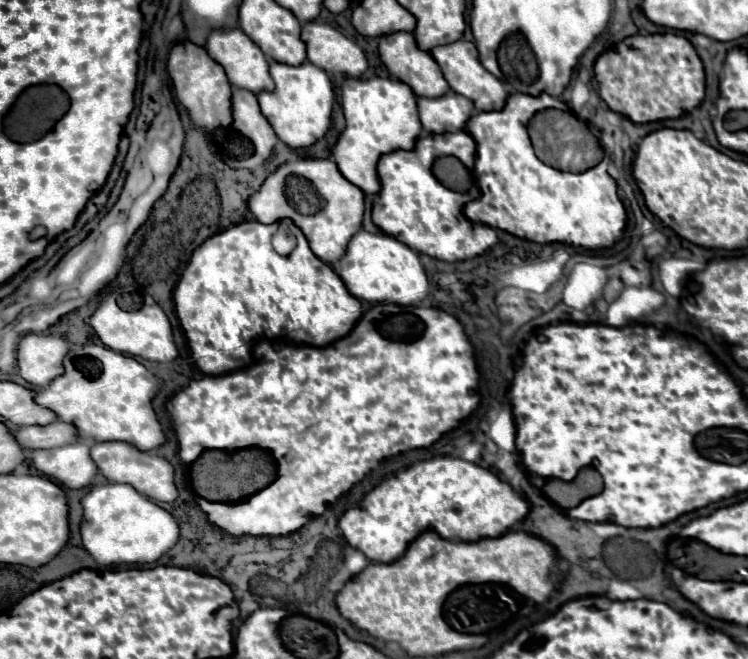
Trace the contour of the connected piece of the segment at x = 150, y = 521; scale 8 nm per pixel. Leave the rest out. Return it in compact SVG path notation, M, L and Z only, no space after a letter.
M102 484L80 500L84 516L80 522L82 546L100 564L150 564L156 562L178 540L176 520L152 500L138 494L130 484Z

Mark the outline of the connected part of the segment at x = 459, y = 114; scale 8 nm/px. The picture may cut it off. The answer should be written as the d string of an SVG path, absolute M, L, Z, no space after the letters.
M448 92L438 98L418 98L418 116L424 132L428 134L458 132L466 126L466 120L472 114L472 102L456 92Z

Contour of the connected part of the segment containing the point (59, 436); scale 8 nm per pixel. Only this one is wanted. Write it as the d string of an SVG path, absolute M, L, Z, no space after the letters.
M52 422L48 426L24 426L14 434L16 442L24 450L38 450L38 448L58 448L64 444L76 442L76 428L66 422Z

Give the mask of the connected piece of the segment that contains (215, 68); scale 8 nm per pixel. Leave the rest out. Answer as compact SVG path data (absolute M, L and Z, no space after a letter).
M190 40L178 42L170 50L170 56L168 56L168 74L172 78L174 92L176 92L178 100L186 106L188 114L192 116L194 124L200 130L210 132L210 130L216 130L222 126L230 126L230 122L232 122L232 116L230 116L232 86L226 78L224 68L214 58L210 58L202 46L194 44Z

